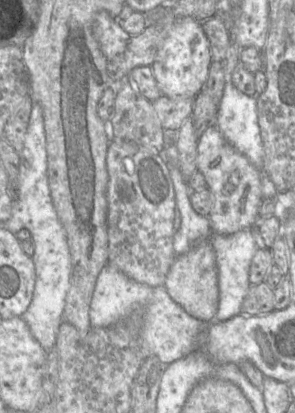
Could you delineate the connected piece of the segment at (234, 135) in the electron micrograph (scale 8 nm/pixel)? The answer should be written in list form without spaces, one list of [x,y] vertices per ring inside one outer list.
[[[231,42],[227,49],[226,57],[223,61],[224,90],[219,103],[215,124],[223,134],[225,139],[241,154],[243,154],[260,172],[262,196],[274,198],[279,196],[274,183],[270,180],[264,170],[263,142],[260,134],[257,116],[256,97],[248,96],[240,92],[232,83],[232,73],[239,61],[240,49],[235,43]]]

